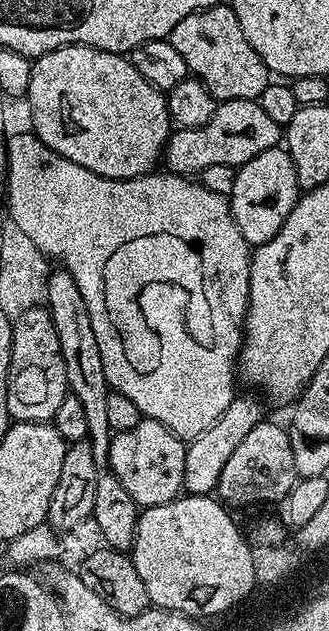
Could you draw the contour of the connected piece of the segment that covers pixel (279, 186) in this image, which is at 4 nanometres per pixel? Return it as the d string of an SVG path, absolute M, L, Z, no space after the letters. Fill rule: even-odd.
M278 147L255 155L255 159L237 169L235 187L231 187L227 200L243 239L250 247L256 247L279 235L279 227L287 223L287 215L291 215L298 196L295 163L288 149Z

